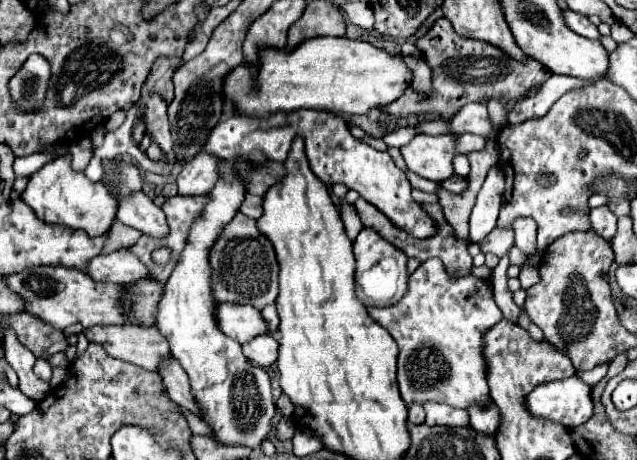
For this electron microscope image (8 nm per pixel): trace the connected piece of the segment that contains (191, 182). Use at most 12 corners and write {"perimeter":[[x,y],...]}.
{"perimeter":[[198,153],[178,175],[180,195],[208,193],[220,159]]}

